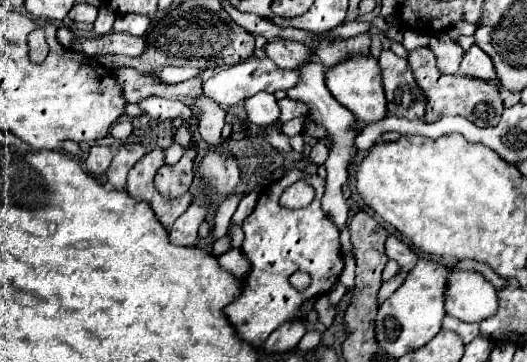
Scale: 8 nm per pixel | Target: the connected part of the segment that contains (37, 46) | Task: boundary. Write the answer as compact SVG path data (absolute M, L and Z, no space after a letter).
M36 28L34 31L30 32L27 42L30 60L34 63L42 62L49 52L44 30L42 30L42 28Z

